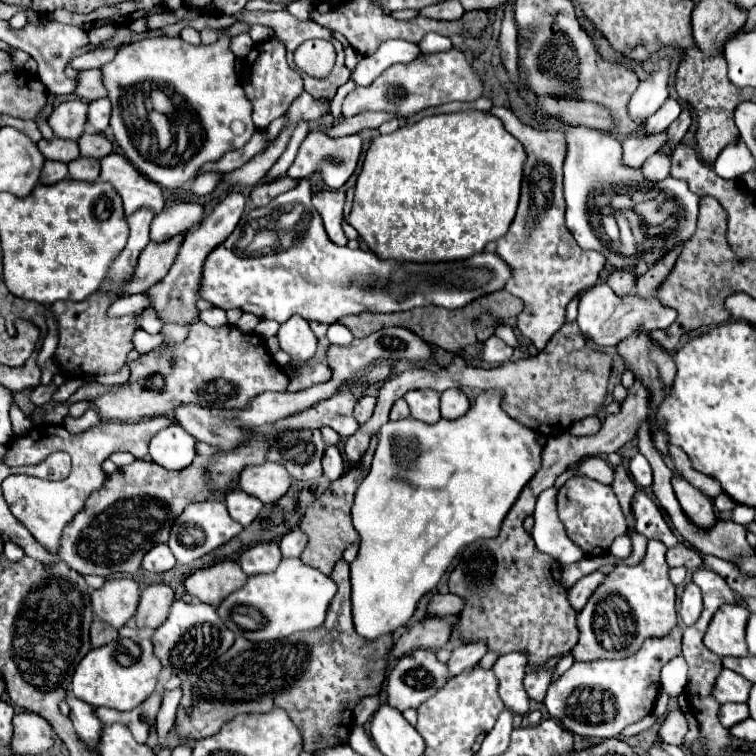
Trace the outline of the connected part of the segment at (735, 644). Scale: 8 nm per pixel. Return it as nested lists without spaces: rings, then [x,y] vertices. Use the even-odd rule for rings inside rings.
[[[724,604],[722,608],[718,608],[708,624],[704,644],[720,658],[748,656],[744,638],[748,614],[750,614],[748,608],[740,604]]]

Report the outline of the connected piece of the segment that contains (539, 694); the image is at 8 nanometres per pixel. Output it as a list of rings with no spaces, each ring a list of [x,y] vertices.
[[[538,668],[526,674],[524,678],[524,690],[528,692],[530,700],[534,702],[542,702],[546,696],[546,688],[550,686],[550,676],[552,676],[552,668]]]

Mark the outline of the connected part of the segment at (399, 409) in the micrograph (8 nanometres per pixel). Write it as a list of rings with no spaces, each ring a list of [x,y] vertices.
[[[404,398],[396,400],[394,406],[392,406],[392,410],[390,410],[390,420],[404,420],[404,418],[408,418],[408,416],[410,416],[410,410],[408,410],[406,400],[404,400]]]

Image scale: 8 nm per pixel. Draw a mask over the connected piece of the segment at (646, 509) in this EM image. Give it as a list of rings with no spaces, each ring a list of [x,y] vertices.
[[[638,488],[638,492],[632,498],[632,510],[634,510],[634,516],[636,516],[634,530],[638,530],[640,534],[644,534],[646,538],[662,540],[668,548],[674,548],[678,544],[678,538],[668,528],[662,512],[660,512],[660,508],[640,488]]]

